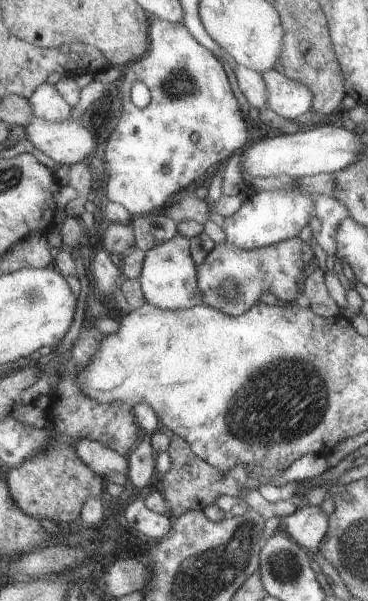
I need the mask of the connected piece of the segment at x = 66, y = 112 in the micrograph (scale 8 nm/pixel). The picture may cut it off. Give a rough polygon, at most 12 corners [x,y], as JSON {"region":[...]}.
{"region":[[45,82],[29,101],[35,117],[71,120],[72,107]]}

